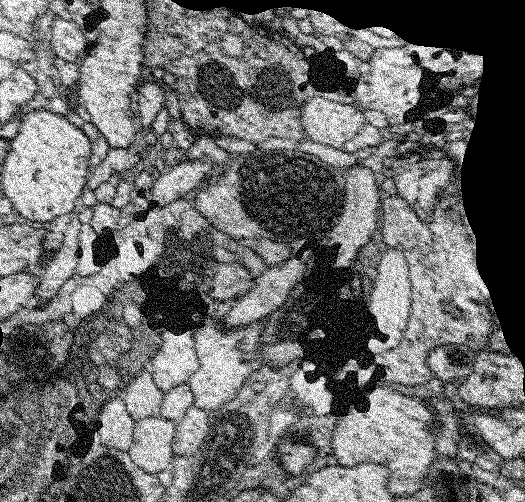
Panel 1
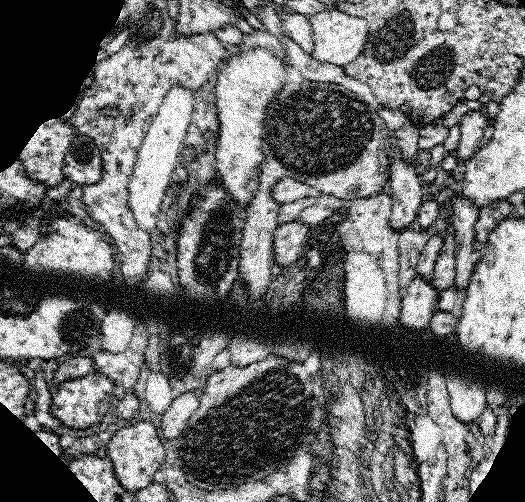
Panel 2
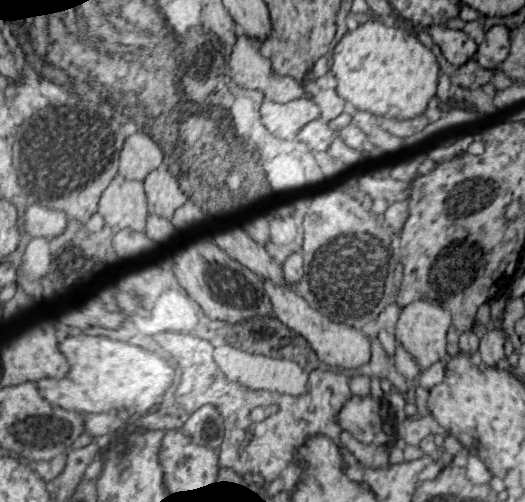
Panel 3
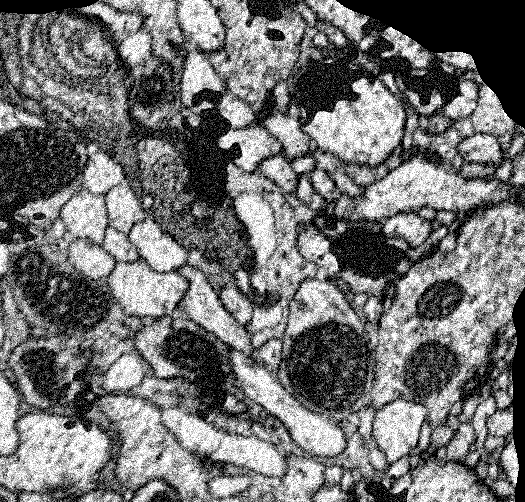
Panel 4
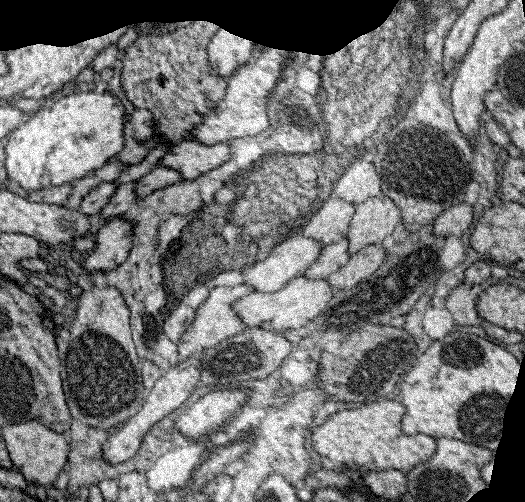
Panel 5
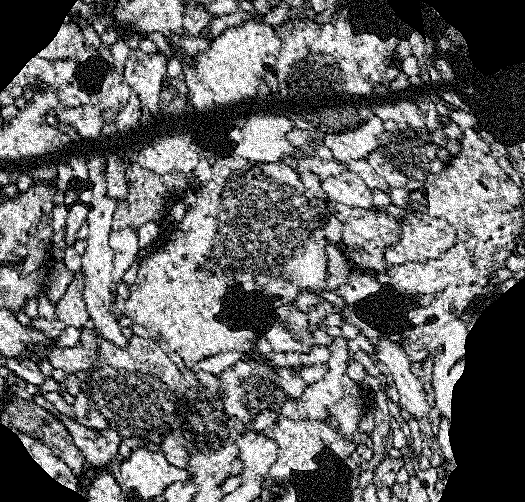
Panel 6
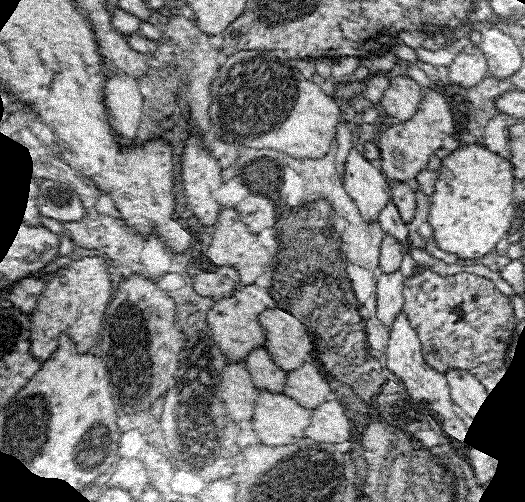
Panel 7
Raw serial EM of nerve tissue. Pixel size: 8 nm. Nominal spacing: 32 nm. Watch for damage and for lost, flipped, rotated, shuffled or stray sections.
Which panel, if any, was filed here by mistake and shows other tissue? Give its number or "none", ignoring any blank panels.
6

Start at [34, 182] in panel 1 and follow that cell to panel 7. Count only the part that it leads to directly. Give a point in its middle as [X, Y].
[471, 212]

